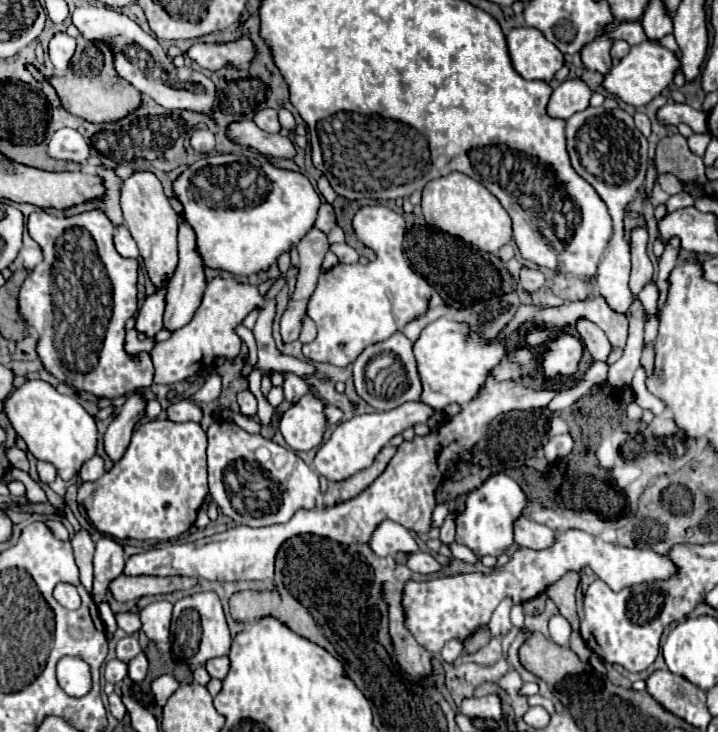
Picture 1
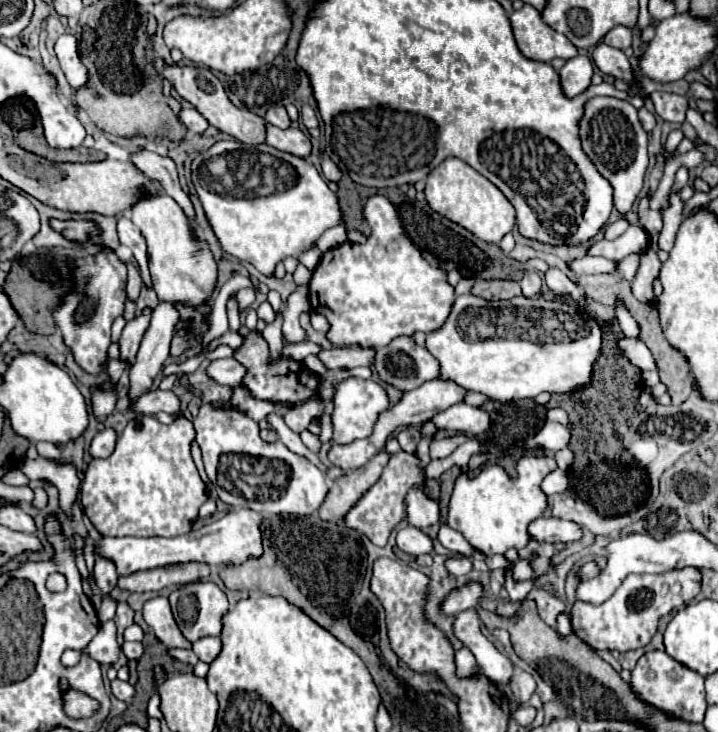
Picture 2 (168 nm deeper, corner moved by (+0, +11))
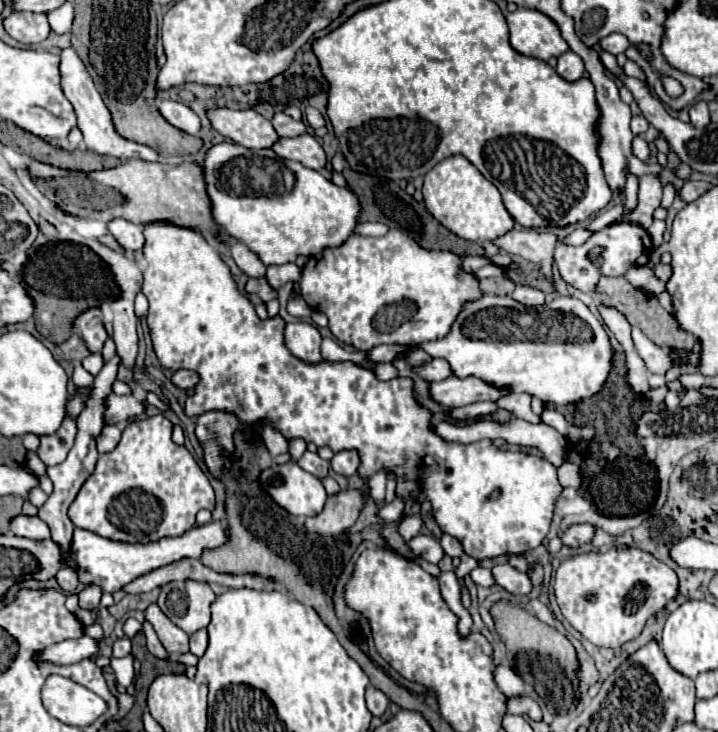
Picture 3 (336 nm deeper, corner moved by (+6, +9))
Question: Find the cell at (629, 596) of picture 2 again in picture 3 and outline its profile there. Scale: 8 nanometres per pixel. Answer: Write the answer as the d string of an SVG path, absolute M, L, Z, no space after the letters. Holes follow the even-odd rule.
M611 548L605 554L587 552L587 554L571 556L565 562L561 562L556 570L554 582L554 594L565 620L579 634L583 634L591 644L601 648L621 648L625 642L635 640L641 634L645 622L653 614L663 610L665 604L677 598L677 590L679 590L679 578L675 570L671 570L667 564L659 562L655 556L639 548ZM633 588L635 592L629 592ZM589 594L595 596L595 602L587 600Z

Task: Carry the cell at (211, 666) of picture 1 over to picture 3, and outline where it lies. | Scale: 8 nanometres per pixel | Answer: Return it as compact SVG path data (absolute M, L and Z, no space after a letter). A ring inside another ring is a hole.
M201 628L201 630L197 630L197 632L191 636L191 652L193 652L197 658L201 658L201 656L205 654L205 650L207 650L207 630Z

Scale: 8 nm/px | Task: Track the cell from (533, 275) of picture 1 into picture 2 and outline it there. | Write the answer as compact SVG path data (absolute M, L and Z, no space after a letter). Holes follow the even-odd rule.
M527 268L525 270L525 276L521 278L521 290L523 290L523 296L531 298L531 296L537 296L541 292L541 276L533 270L533 268Z

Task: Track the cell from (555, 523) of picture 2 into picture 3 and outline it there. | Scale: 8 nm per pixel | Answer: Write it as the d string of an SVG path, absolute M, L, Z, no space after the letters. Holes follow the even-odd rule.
M573 524L565 532L561 532L559 538L565 546L579 548L579 546L585 546L587 542L591 542L593 532L595 532L595 528L591 524Z

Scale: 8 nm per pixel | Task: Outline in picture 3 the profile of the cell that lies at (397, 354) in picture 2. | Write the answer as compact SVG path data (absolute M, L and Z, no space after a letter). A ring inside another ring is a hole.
M433 358L425 364L419 364L419 366L411 366L411 370L427 380L427 382L439 382L439 380L445 380L451 376L451 368L449 368L449 362L445 362L443 358Z

